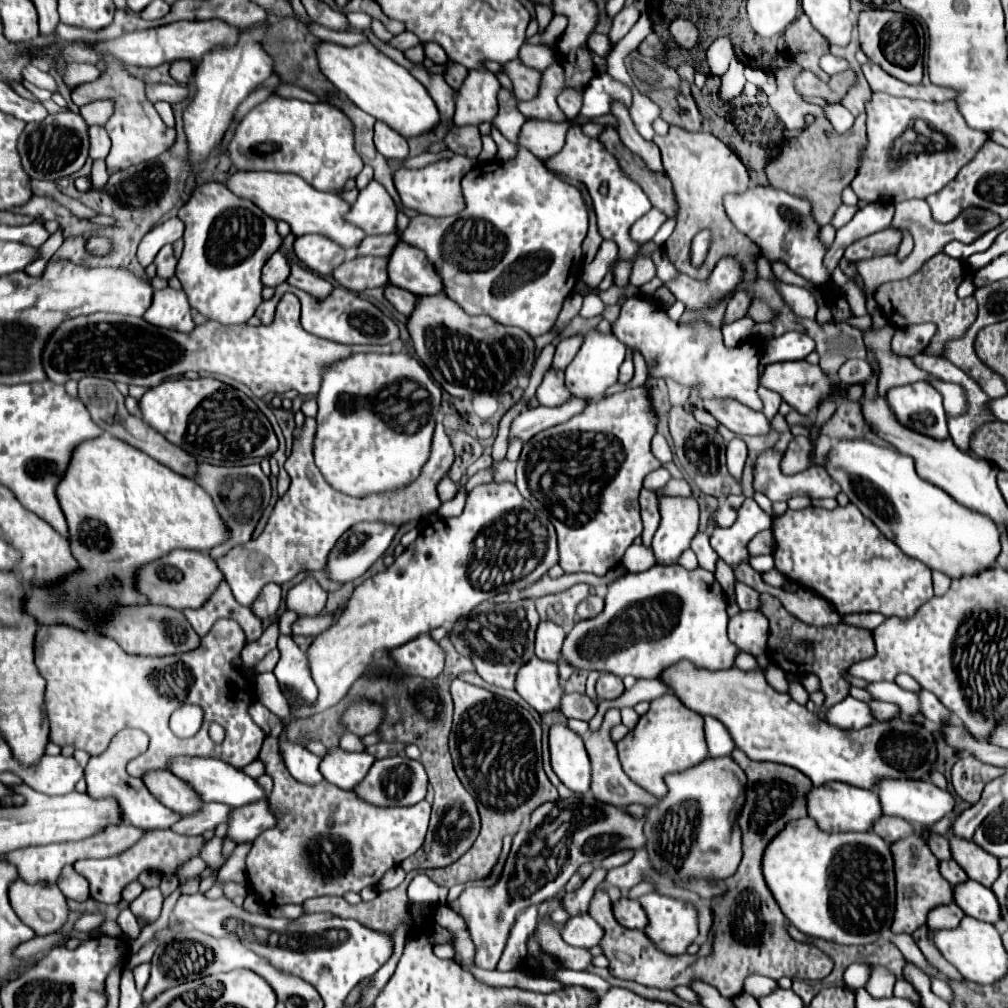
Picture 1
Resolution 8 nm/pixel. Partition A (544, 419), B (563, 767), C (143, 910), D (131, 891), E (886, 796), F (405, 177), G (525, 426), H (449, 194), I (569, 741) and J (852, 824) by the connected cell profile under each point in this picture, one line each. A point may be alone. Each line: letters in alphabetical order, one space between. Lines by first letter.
A G
B I
C
D
E
F H
J

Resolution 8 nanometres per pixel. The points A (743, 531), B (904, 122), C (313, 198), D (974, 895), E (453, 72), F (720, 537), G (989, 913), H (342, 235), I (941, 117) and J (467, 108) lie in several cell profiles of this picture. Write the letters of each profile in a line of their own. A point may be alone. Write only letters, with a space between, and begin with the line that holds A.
A F
B I
C H
D G
E
J

